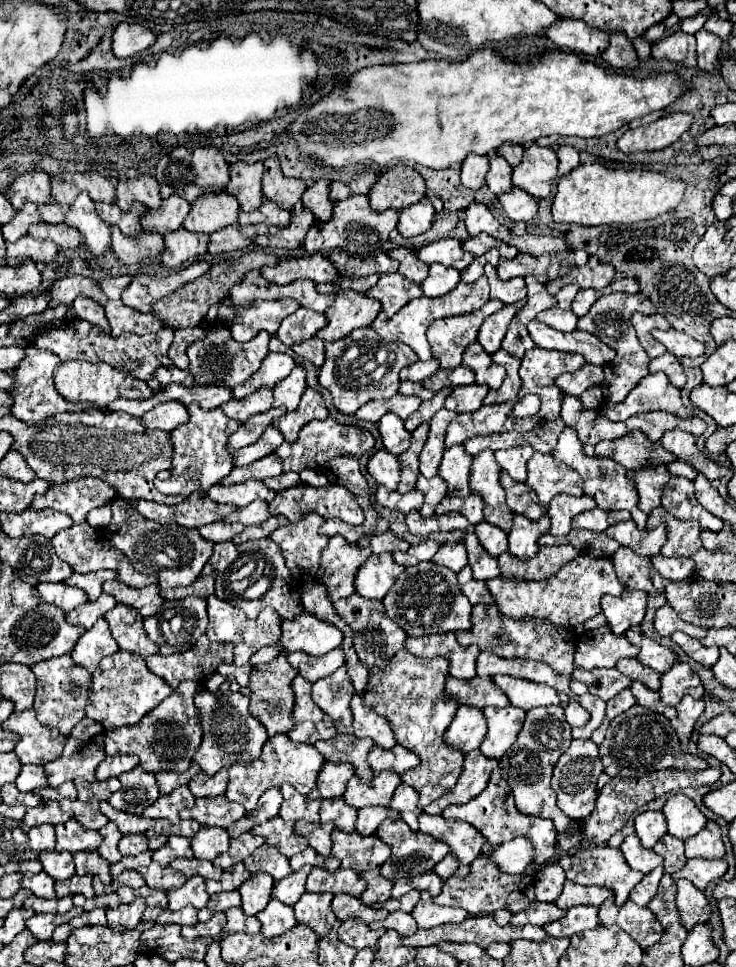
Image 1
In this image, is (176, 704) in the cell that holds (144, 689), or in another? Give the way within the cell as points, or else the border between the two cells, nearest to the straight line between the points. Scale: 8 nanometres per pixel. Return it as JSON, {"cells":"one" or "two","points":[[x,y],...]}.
{"cells":"two","points":[[104,730],[138,724],[144,716],[147,716],[147,713],[150,713],[155,707],[162,704],[167,697],[170,697],[174,690]]}

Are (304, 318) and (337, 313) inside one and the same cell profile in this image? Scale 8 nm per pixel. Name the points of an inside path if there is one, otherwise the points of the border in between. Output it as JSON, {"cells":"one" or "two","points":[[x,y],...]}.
{"cells":"two","points":[[317,334],[328,323],[328,319],[325,315],[325,312]]}

